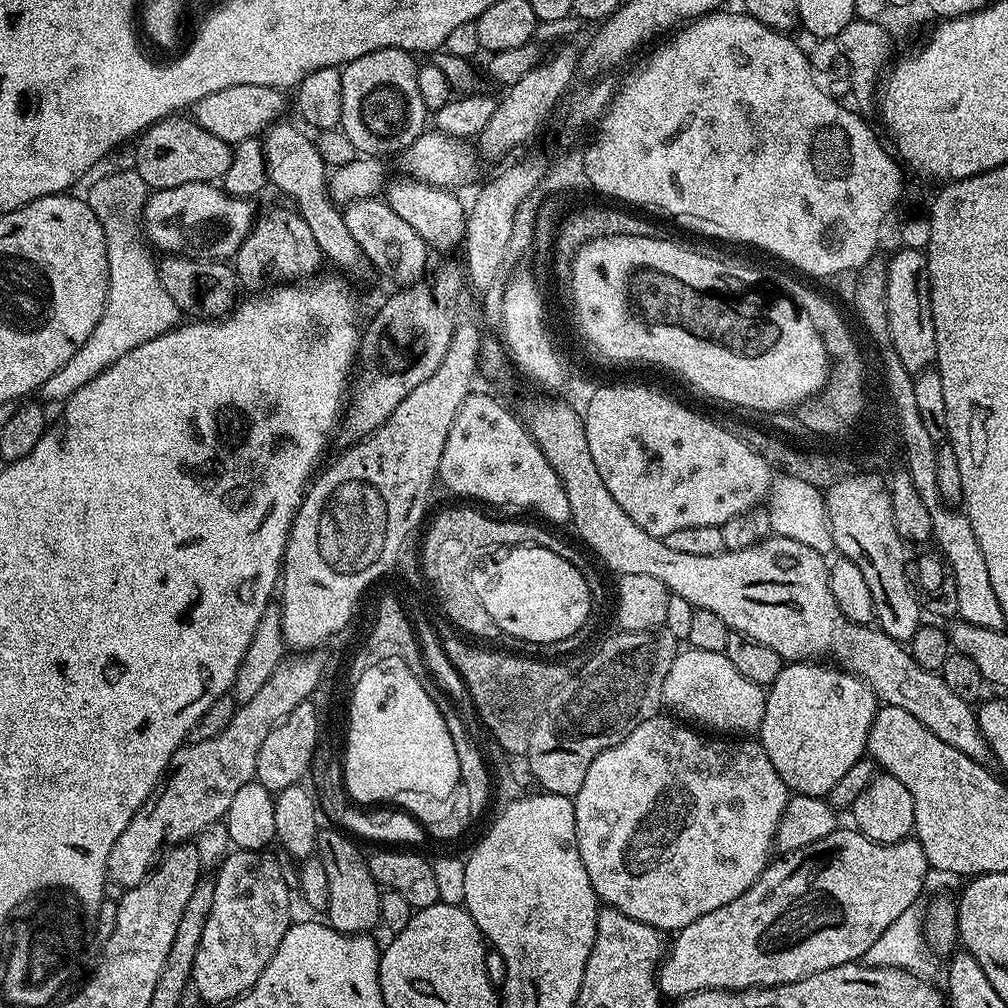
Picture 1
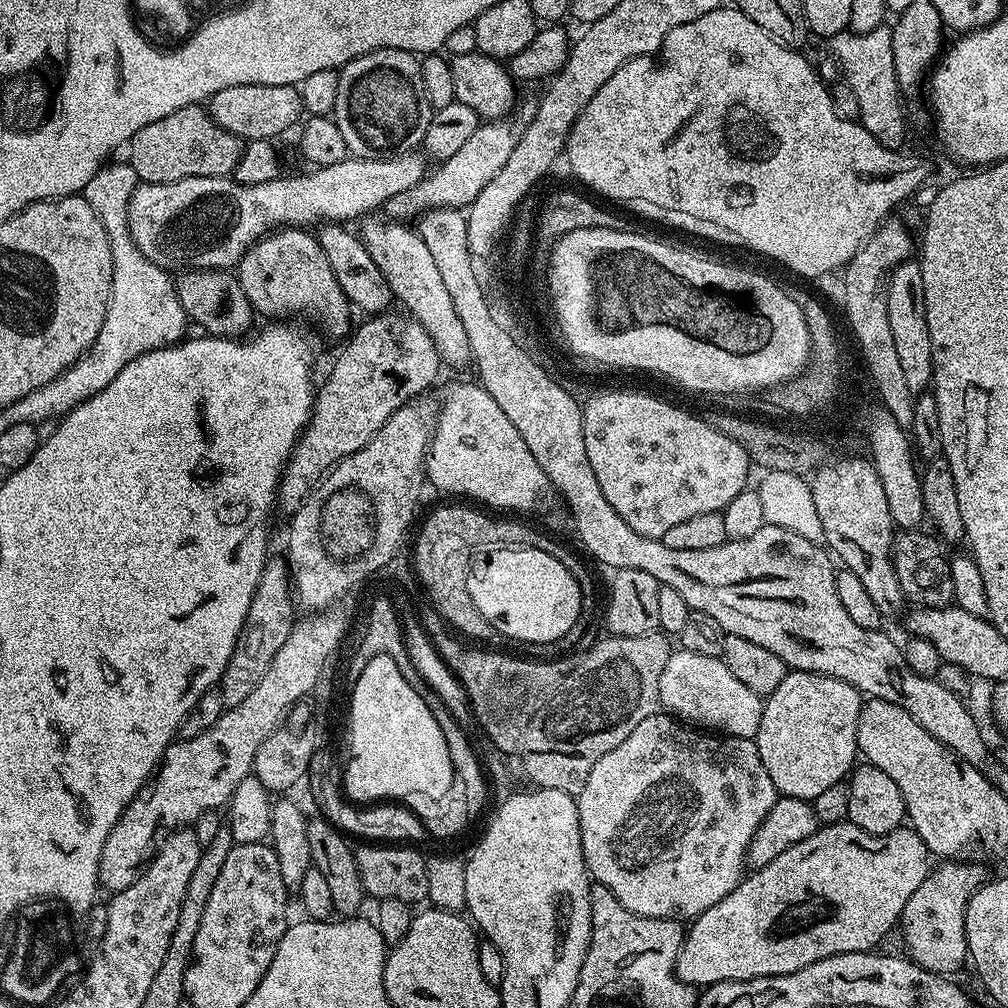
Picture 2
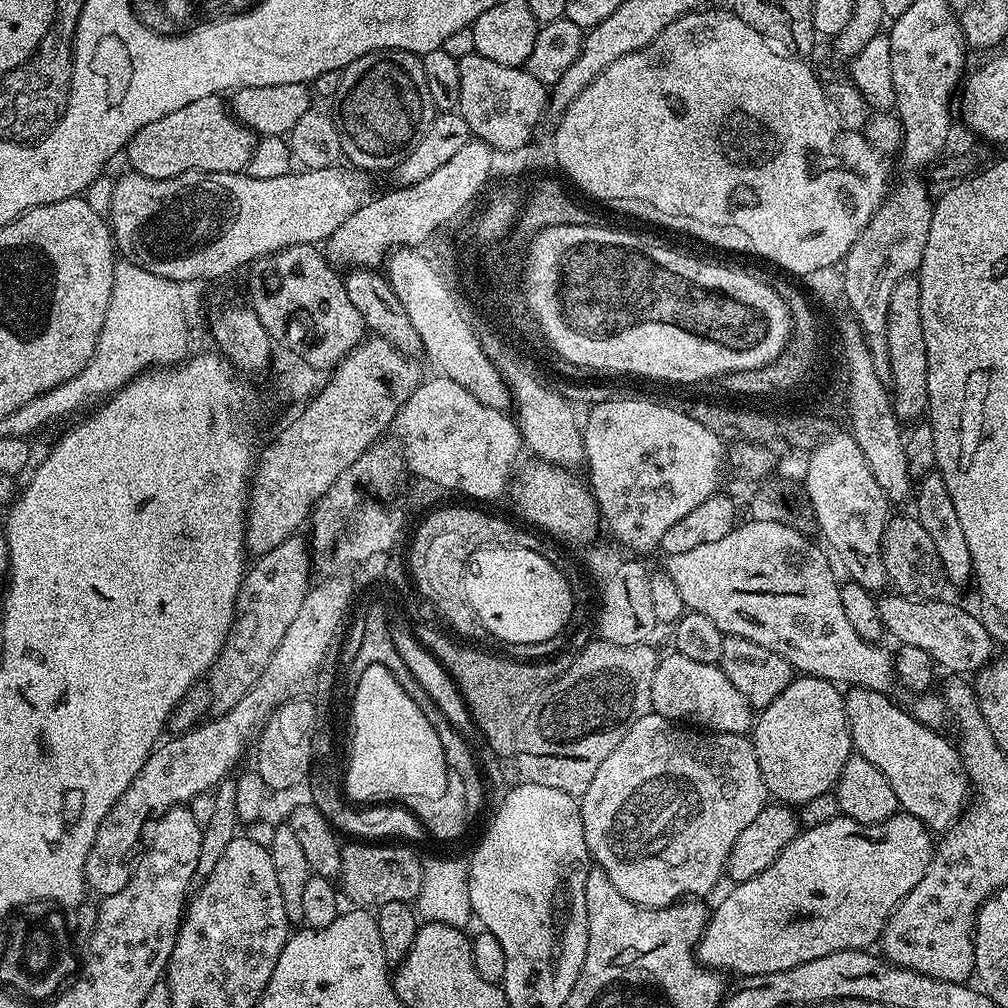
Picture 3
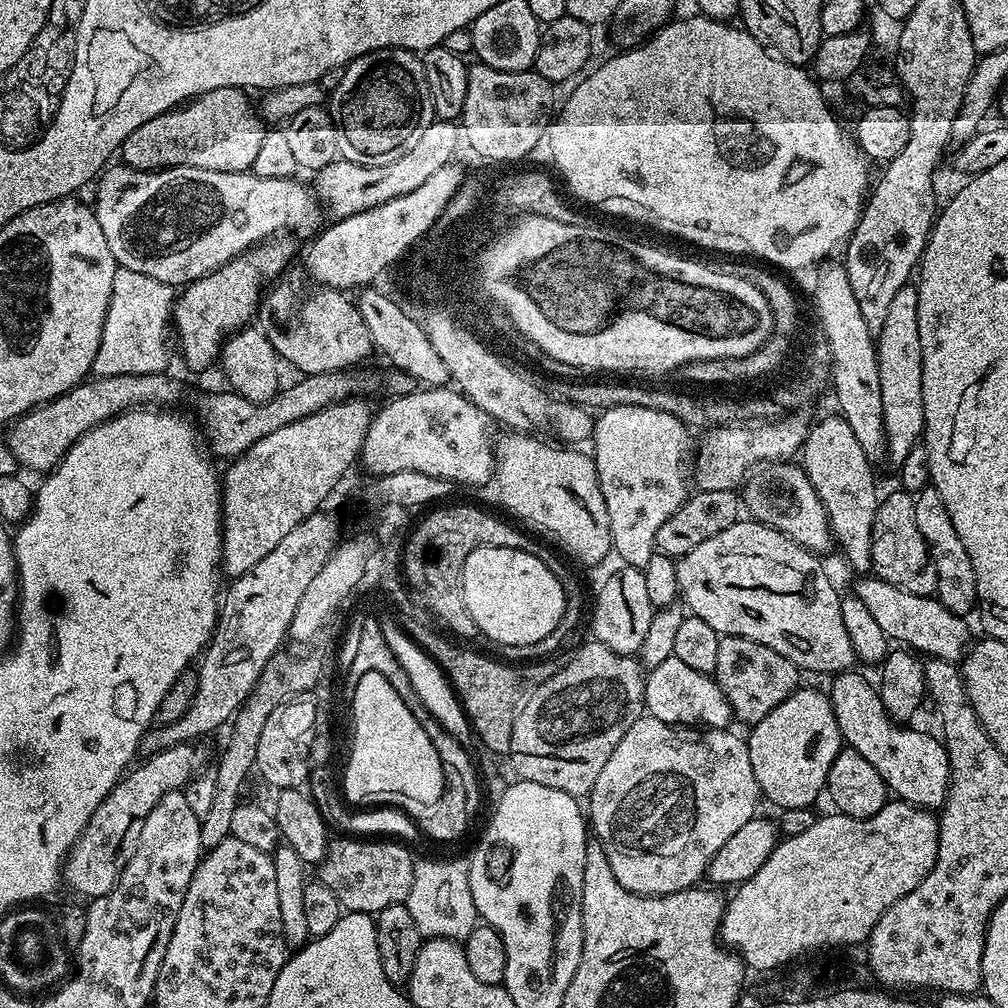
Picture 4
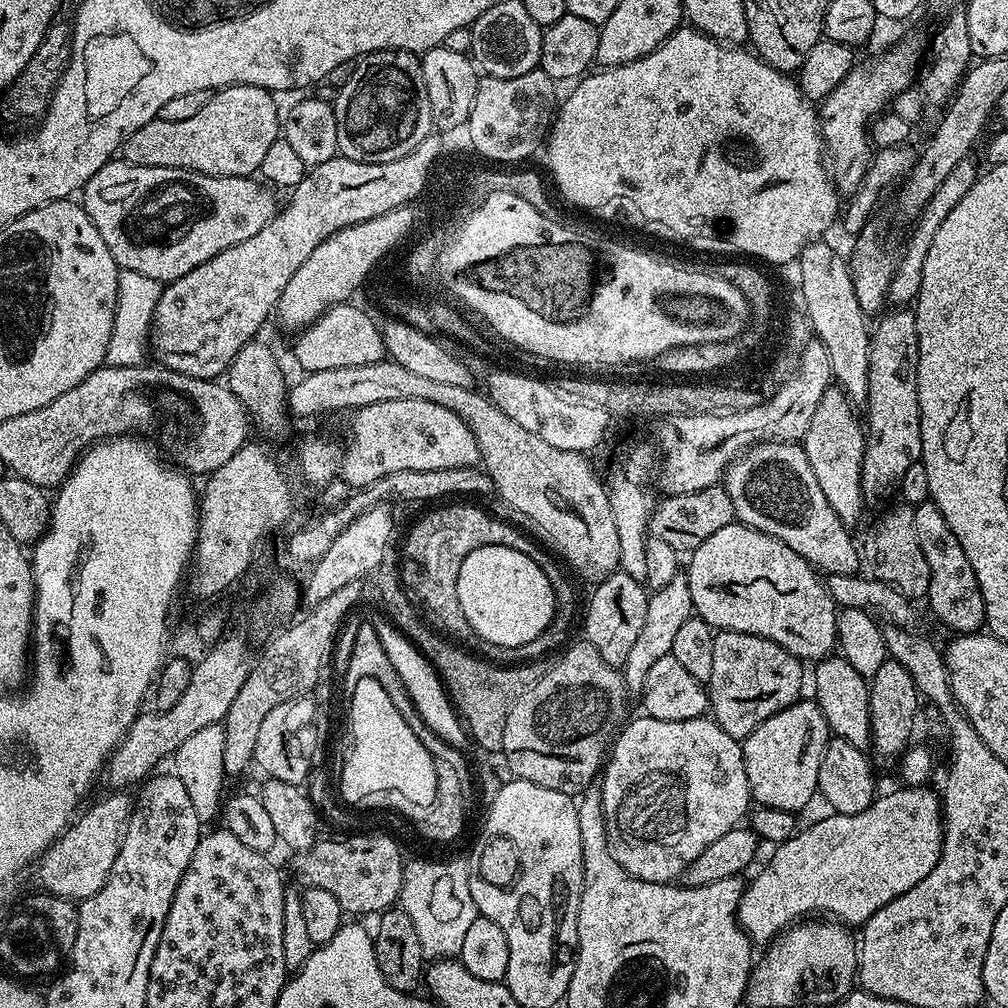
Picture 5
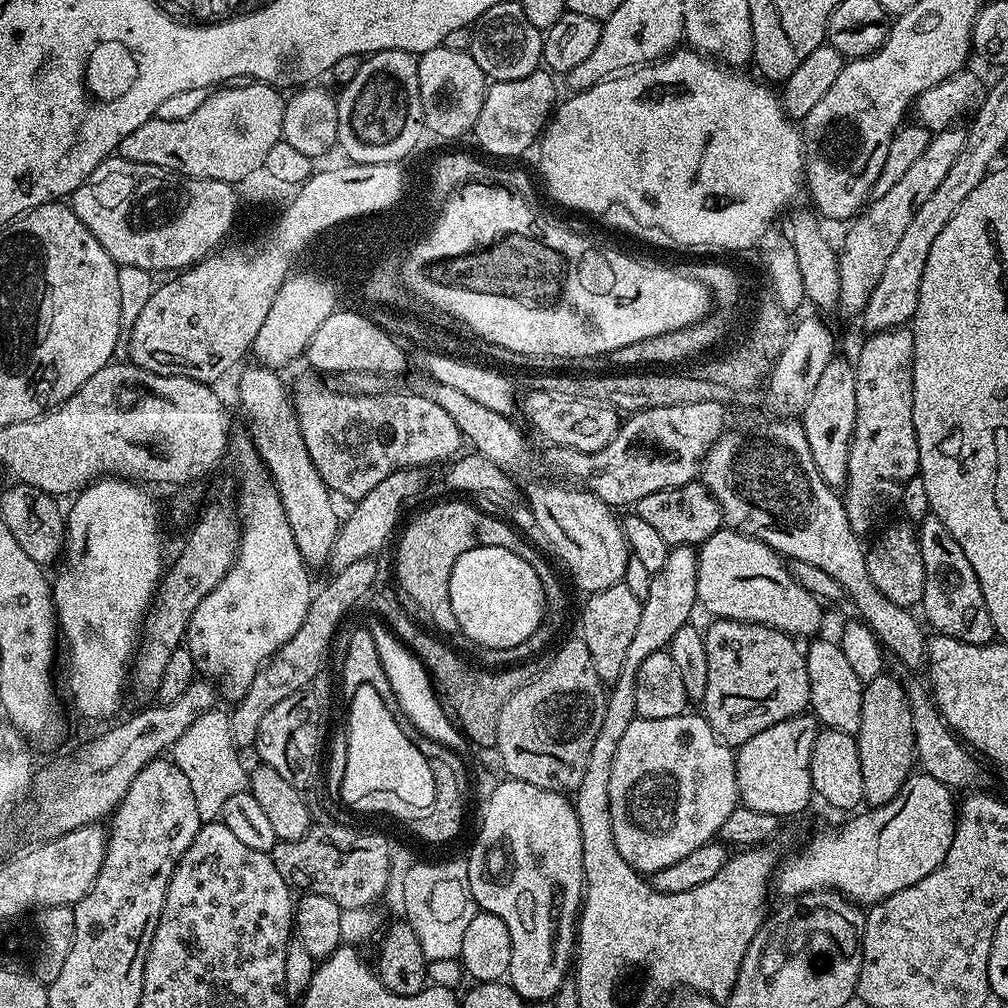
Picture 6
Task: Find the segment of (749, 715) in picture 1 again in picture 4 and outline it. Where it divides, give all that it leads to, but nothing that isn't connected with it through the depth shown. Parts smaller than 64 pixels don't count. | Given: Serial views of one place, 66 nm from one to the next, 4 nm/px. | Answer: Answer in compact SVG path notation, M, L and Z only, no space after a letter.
M671 656L647 673L644 682L644 707L647 715L667 724L727 729L733 723L732 707L709 673L693 670L678 657Z

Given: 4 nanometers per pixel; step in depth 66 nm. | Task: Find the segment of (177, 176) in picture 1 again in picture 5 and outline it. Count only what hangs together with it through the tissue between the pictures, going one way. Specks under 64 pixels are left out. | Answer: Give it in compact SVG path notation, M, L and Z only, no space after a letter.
M230 84L213 91L205 100L208 101L197 112L181 120L157 118L146 122L142 130L134 130L122 145L123 159L138 166L181 168L207 176L251 177L259 169L266 150L270 150L270 142L282 132L277 97L267 88L253 84Z

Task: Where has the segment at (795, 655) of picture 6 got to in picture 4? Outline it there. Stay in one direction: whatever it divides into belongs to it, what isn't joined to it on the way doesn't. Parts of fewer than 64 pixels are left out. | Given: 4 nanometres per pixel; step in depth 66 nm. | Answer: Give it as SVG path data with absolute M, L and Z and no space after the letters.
M721 636L718 642L718 666L714 673L717 686L730 702L733 717L741 720L745 726L756 724L774 706L786 702L790 694L795 692L801 683L801 669L794 662L782 658L778 650L770 650L770 646L762 646L758 642L750 642L750 638L737 636Z

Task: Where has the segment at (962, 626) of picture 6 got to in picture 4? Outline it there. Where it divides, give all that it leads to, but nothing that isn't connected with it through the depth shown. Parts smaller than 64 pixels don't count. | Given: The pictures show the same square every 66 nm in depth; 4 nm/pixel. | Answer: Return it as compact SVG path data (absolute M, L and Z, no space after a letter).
M931 486L915 493L914 523L922 538L926 538L926 546L930 550L930 558L934 562L934 570L938 574L938 586L935 599L939 600L946 610L967 617L968 611L977 607L976 575L970 562L970 554L966 554L966 546L962 546L962 538L958 538L958 530L954 530L954 522L950 522L950 512L946 510L946 502L942 502L942 494Z

